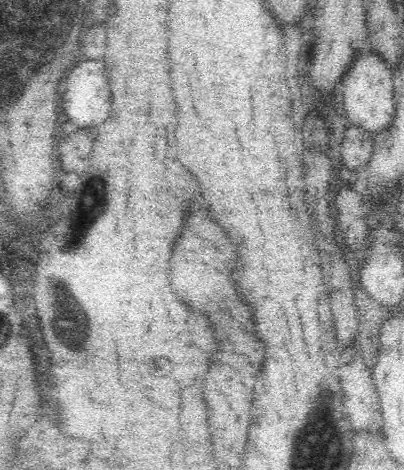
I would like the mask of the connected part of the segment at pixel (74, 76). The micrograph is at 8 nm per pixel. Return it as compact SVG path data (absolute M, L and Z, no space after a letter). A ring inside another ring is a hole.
M84 60L76 62L66 77L66 87L61 89L60 104L64 115L68 117L68 125L76 125L78 129L98 127L108 119L110 113L110 88L108 74L102 60Z

